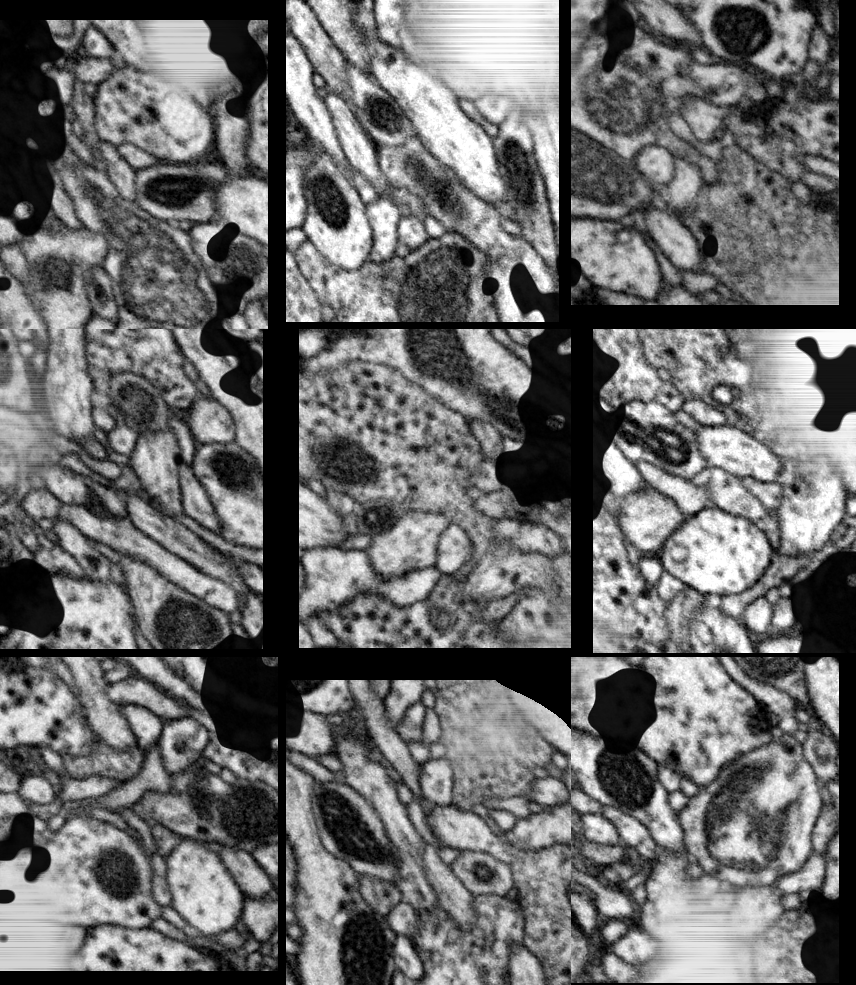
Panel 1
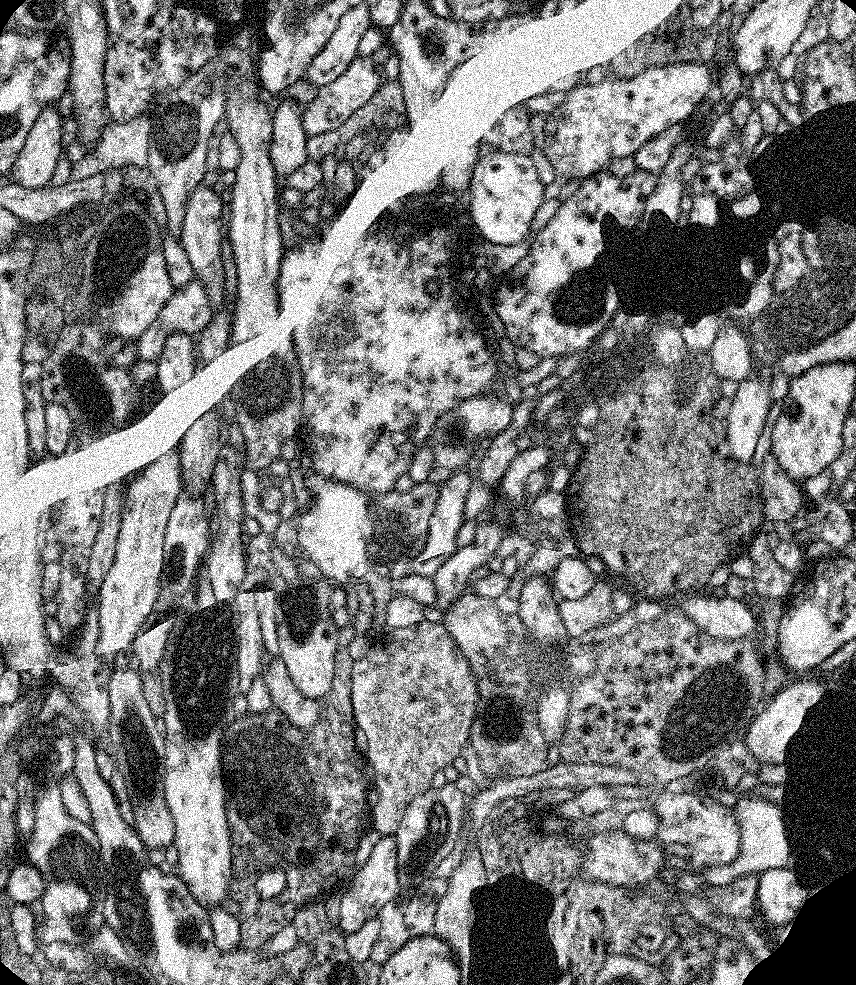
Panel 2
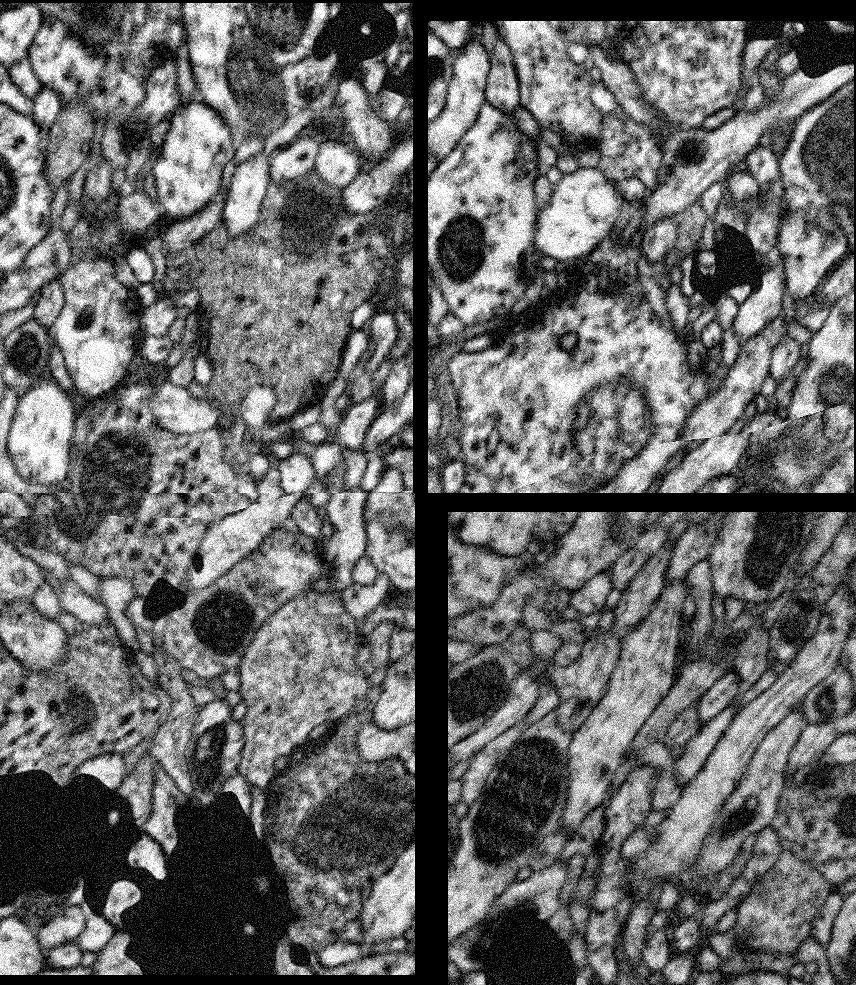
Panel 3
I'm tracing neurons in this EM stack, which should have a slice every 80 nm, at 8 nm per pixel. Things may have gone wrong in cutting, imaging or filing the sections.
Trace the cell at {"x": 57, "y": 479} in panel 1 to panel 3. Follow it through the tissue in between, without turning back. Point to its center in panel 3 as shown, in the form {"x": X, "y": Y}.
{"x": 764, "y": 303}

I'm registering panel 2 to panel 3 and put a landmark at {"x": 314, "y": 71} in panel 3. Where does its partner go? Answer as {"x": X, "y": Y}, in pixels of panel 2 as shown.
{"x": 779, "y": 262}

